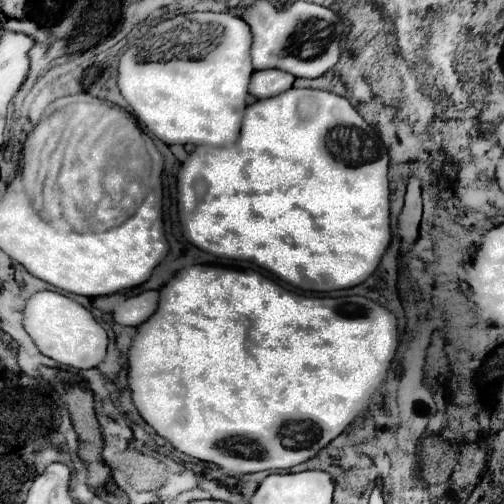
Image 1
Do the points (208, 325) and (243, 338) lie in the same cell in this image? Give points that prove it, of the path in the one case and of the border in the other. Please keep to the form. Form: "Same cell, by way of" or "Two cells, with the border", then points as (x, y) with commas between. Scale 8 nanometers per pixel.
Same cell, by way of (212, 336)

